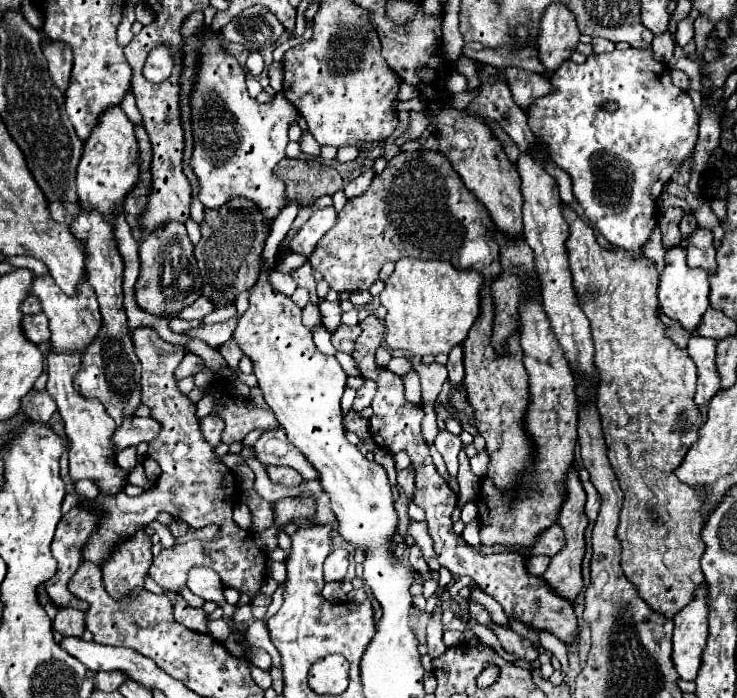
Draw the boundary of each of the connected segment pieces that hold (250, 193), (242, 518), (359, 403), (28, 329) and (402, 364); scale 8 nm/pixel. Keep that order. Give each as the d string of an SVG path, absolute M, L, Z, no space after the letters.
M205 39L201 47L201 67L191 95L195 149L191 167L199 177L199 201L205 207L219 207L231 197L247 197L275 219L285 205L285 183L273 175L273 163L285 157L289 143L287 129L295 121L297 109L277 93L271 103L257 103L247 95L245 71L221 49L217 39Z
M239 503L235 505L233 518L235 522L243 529L250 530L251 529L251 512L247 505L244 503Z
M367 379L365 385L363 385L361 389L357 389L357 397L355 397L355 401L353 401L353 407L355 407L357 411L365 409L365 407L373 401L375 393L377 393L377 385L375 385L375 381Z
M35 313L35 315L25 315L23 317L23 331L27 333L27 339L33 343L43 343L49 341L49 321L45 313Z
M393 357L391 363L387 365L387 369L389 369L389 371L395 371L397 375L403 377L403 375L407 375L409 371L413 371L413 365L411 365L407 359L403 359L403 357Z

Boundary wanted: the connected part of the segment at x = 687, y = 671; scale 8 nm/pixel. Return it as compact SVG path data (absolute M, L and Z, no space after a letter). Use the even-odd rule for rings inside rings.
M707 583L695 589L693 601L685 605L675 617L673 629L673 663L681 679L693 681L701 665L701 653L707 645L709 629L709 605L707 605Z

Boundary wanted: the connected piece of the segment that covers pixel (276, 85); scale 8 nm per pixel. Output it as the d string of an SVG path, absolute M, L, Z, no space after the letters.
M273 62L271 69L269 69L269 79L271 79L271 87L273 87L275 91L281 91L281 85L283 85L282 62Z

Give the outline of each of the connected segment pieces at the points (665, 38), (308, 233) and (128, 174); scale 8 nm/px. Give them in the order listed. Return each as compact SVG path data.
M669 29L665 33L661 33L661 35L655 35L651 49L653 49L653 53L655 53L655 57L659 61L667 63L671 59L671 55L673 55L673 39L671 39Z
M323 207L313 211L309 221L301 227L297 237L291 241L291 249L295 253L309 257L315 251L319 239L337 223L337 211L333 207Z
M107 109L99 117L99 125L91 129L91 137L83 143L83 155L77 165L77 195L83 207L101 211L109 221L113 221L115 203L123 203L125 195L139 181L139 147L133 135L133 123L123 113L123 109Z

